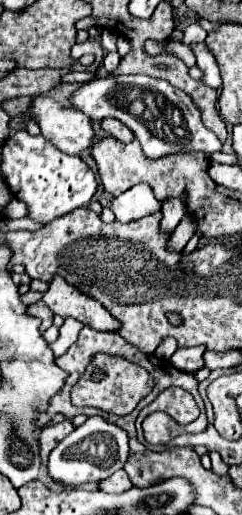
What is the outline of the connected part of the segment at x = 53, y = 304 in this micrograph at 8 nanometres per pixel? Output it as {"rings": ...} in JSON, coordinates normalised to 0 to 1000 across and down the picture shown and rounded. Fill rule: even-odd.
{"rings":[[[231,538],[174,584],[207,596],[215,608],[248,616],[306,616],[331,627],[397,639],[397,643],[488,643],[496,623],[471,619],[405,584],[380,577],[347,577],[347,569],[298,561],[256,538]]]}

